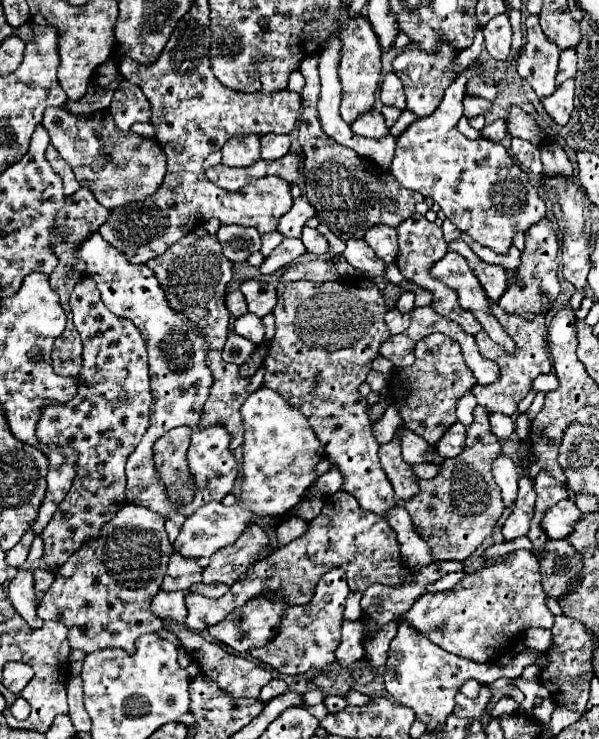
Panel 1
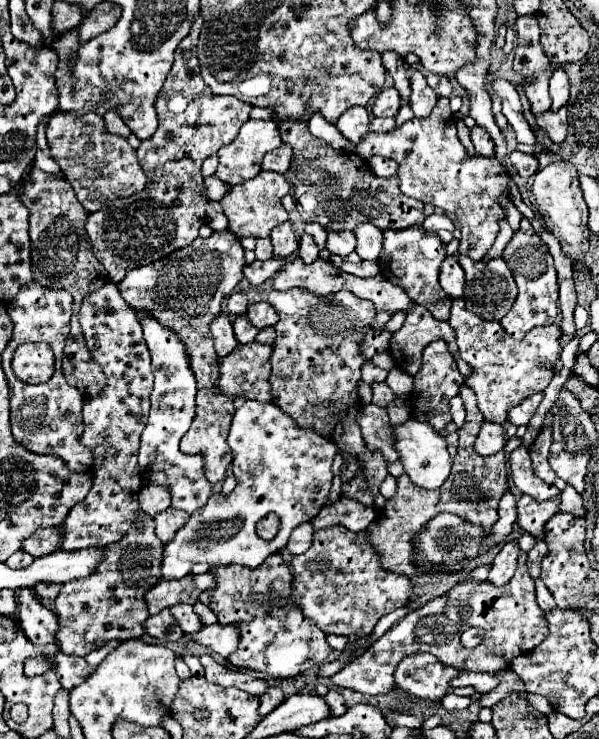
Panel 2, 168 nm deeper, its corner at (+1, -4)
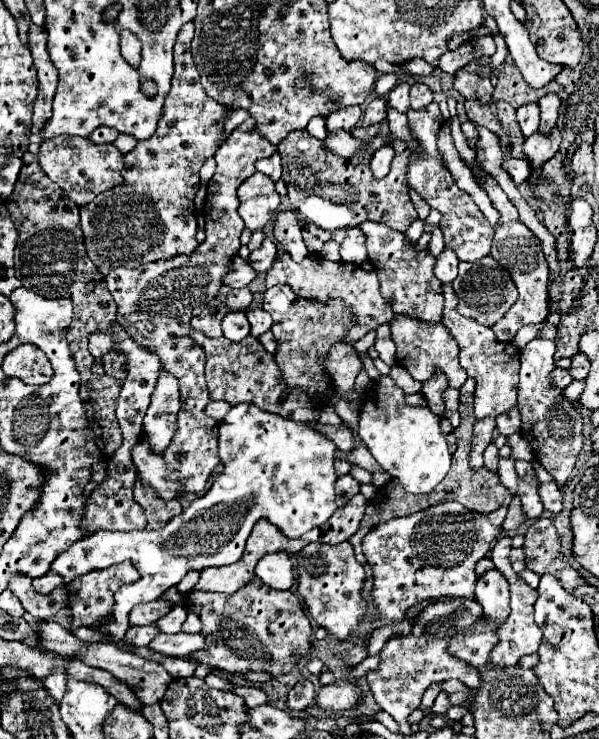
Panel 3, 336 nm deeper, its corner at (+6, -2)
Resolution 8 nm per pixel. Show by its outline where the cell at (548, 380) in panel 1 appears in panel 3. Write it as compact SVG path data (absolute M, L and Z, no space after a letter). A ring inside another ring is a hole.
M517 408L501 414L497 418L497 432L503 434L503 436L509 436L509 434L515 434L521 430L521 418L519 418L519 412Z

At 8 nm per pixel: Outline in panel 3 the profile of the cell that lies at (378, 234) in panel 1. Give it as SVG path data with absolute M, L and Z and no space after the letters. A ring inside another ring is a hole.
M349 228L347 238L341 242L341 260L361 264L367 260L367 246L365 246L365 234L359 228Z

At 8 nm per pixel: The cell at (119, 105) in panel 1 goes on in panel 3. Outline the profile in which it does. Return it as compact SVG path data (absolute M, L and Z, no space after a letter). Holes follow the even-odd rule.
M97 128L89 140L93 140L93 144L112 144L118 137L119 132L112 128Z

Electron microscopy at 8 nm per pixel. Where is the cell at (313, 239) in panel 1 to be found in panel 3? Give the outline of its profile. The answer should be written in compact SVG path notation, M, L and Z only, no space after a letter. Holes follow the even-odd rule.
M279 210L275 214L275 228L273 228L275 240L295 262L301 262L305 256L309 256L301 232L303 232L303 224L299 222L299 216L295 212Z

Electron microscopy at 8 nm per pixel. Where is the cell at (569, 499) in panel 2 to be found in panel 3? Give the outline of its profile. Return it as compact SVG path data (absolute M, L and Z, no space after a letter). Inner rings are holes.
M555 482L539 484L539 496L541 496L541 502L543 502L545 510L549 510L551 514L559 514L559 512L563 510L561 490L557 488L557 484L555 484Z

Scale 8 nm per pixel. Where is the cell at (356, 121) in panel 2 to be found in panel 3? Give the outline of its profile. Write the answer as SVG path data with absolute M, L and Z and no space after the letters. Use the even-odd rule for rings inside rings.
M349 106L349 108L339 108L339 110L333 110L329 116L325 116L327 120L327 130L333 132L333 130L353 130L355 124L359 122L361 118L361 110L359 106Z

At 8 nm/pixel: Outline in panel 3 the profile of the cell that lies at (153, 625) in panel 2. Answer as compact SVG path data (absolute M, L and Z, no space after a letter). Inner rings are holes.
M149 624L149 626L131 626L123 638L123 644L129 644L129 646L147 646L155 636L159 634L157 626L155 624Z

